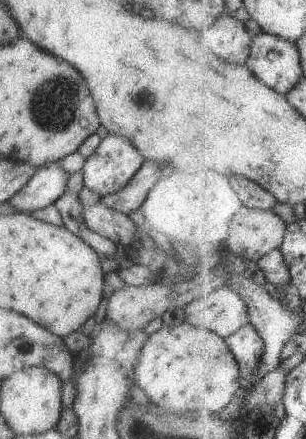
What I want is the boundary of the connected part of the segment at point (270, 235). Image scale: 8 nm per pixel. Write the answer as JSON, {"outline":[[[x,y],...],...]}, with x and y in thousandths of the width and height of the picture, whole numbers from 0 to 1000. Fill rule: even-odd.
{"outline":[[[794,472],[752,506],[752,531],[735,554],[748,572],[840,592],[915,567],[941,510],[889,478]]]}

